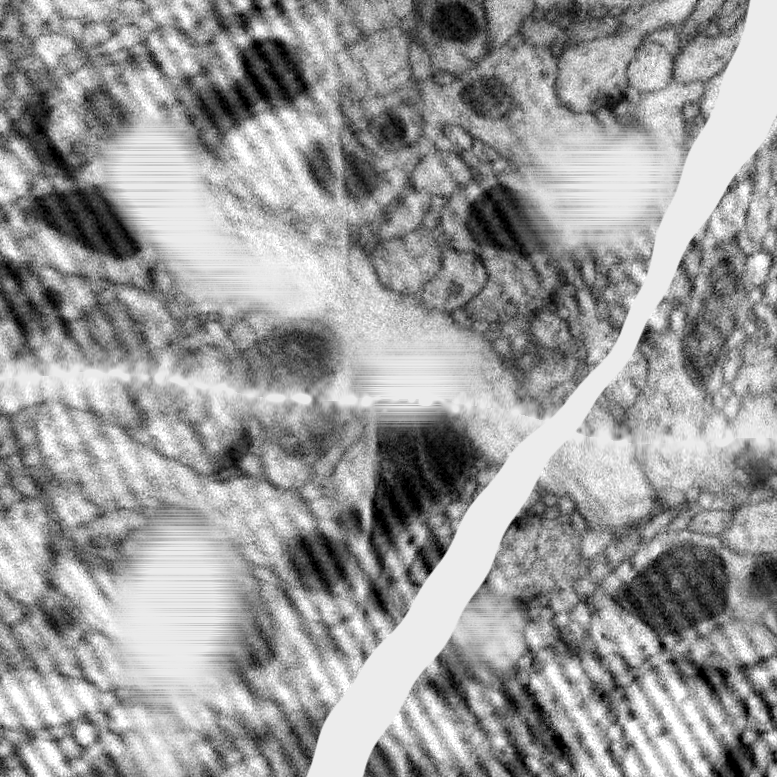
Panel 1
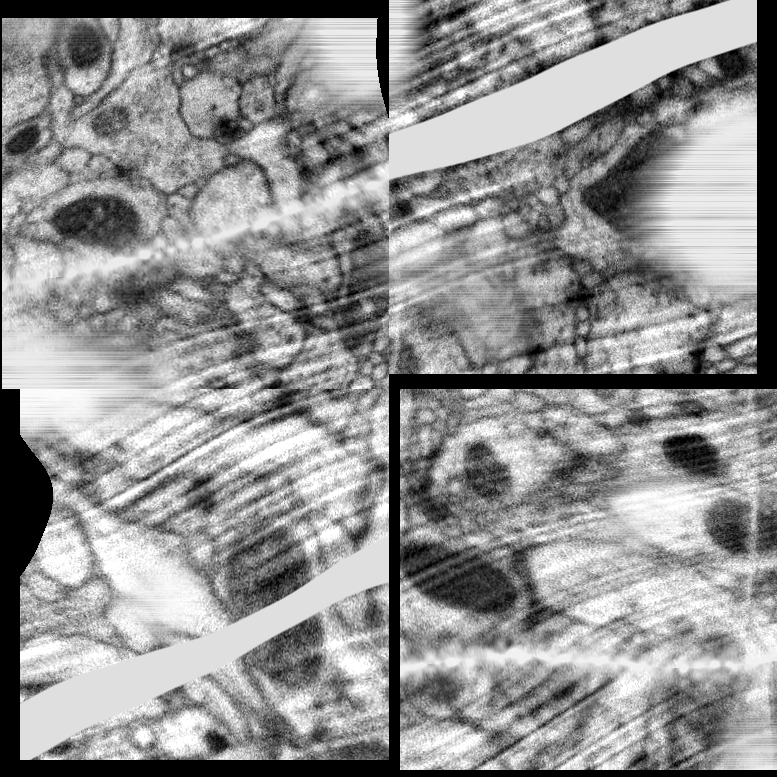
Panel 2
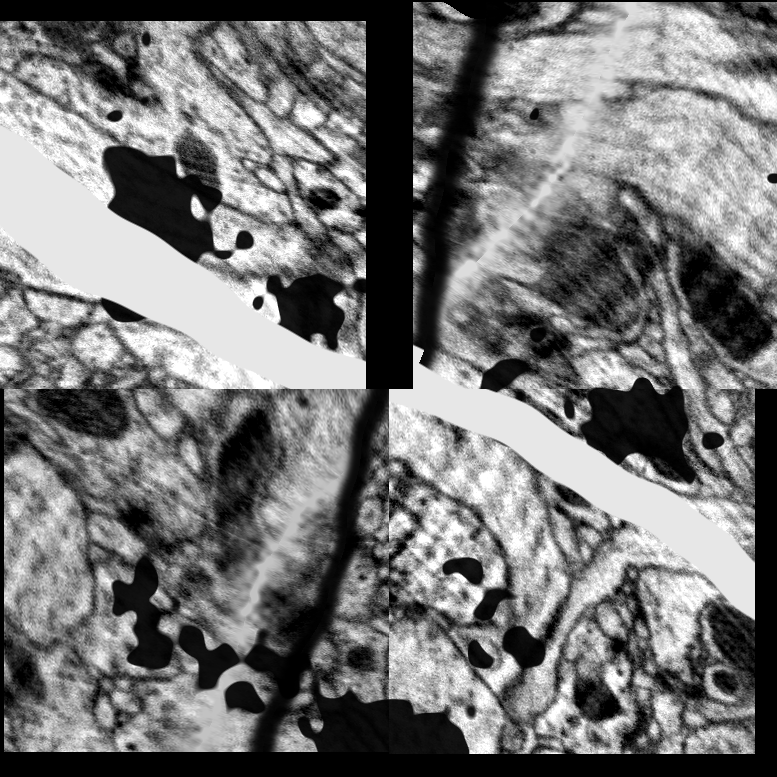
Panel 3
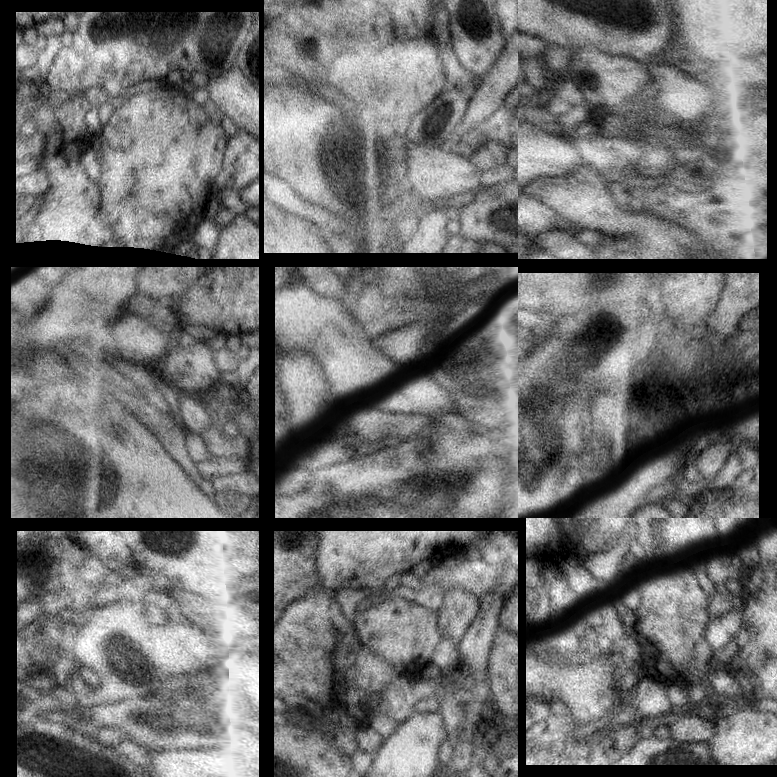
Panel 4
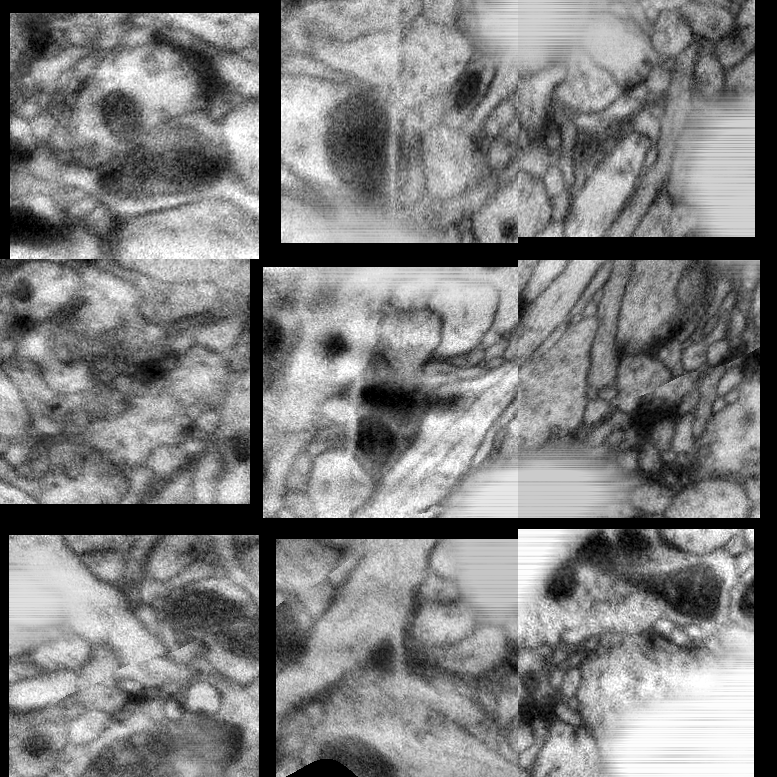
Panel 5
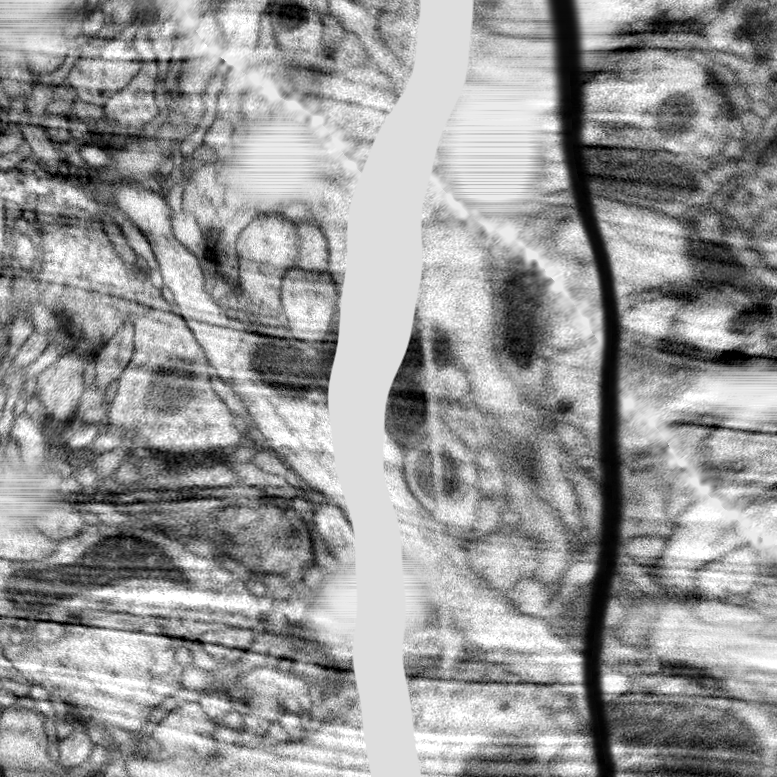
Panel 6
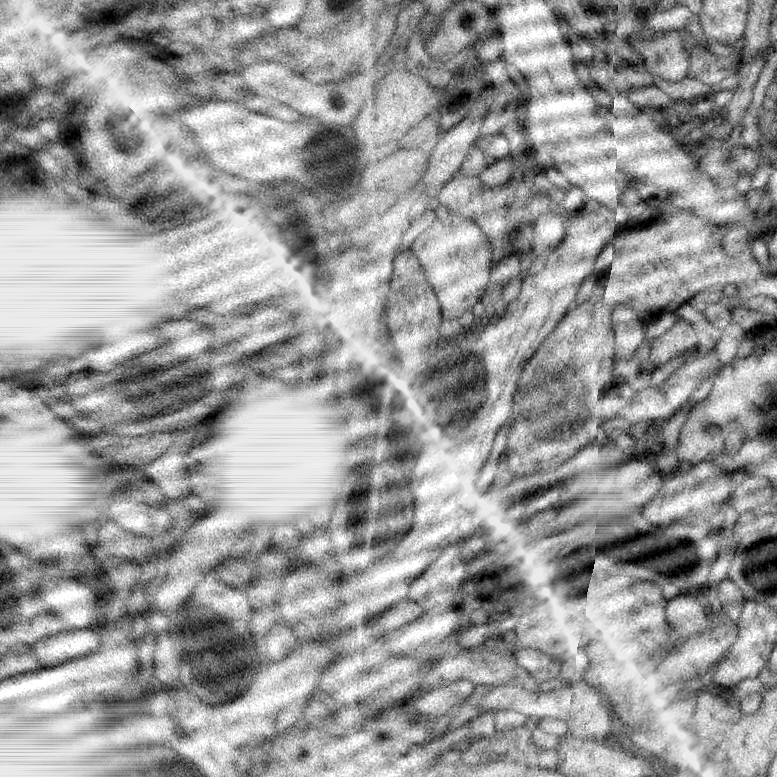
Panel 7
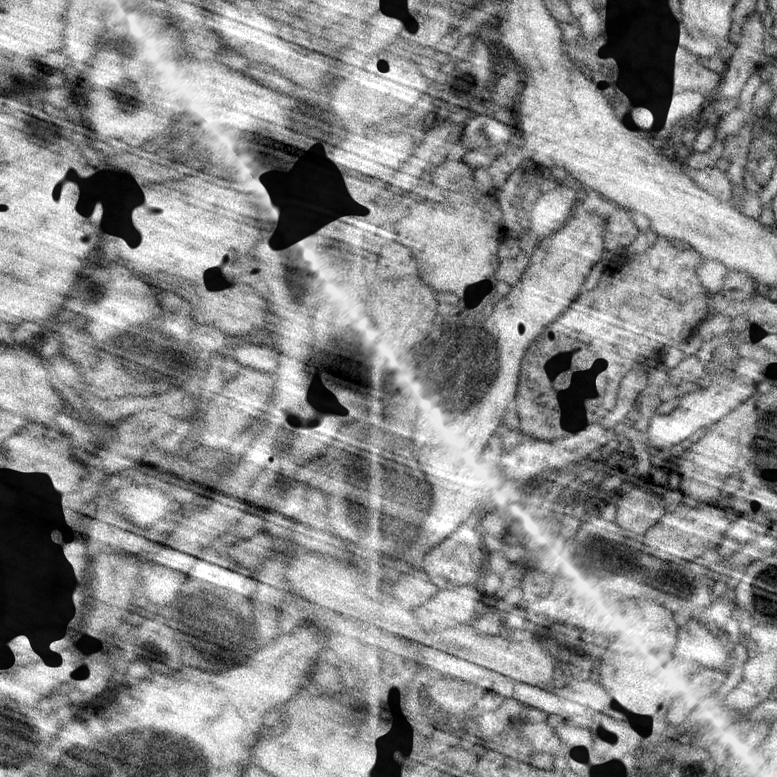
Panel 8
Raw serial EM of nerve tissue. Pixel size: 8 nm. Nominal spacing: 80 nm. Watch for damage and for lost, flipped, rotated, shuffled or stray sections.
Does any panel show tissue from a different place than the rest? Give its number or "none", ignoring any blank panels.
3

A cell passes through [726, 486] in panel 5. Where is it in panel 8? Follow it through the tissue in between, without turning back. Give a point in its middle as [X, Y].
[685, 534]

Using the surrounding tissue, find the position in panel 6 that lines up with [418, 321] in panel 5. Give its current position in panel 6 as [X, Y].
[299, 274]

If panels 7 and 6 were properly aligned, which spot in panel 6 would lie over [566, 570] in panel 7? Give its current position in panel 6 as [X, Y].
[152, 554]

